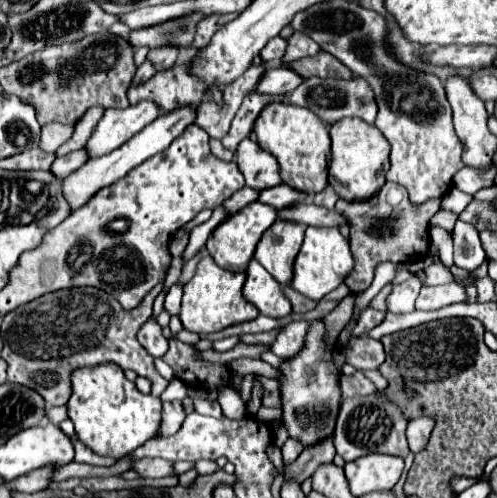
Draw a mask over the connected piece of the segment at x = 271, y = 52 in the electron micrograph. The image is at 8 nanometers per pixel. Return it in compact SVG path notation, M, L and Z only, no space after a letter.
M275 36L269 40L269 44L261 50L261 58L263 62L271 62L271 60L281 60L283 54L285 54L285 48L287 48L287 42L281 38L281 36Z

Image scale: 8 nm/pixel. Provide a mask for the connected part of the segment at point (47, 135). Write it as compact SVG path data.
M47 124L47 126L41 128L41 142L39 142L39 148L45 150L45 152L55 152L71 134L73 134L73 126Z

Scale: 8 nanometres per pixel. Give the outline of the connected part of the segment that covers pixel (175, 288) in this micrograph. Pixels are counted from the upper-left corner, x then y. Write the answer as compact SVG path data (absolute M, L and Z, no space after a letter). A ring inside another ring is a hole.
M175 282L175 284L169 288L167 298L165 298L165 308L167 308L171 314L179 314L181 296L183 296L183 284L181 284L181 282Z

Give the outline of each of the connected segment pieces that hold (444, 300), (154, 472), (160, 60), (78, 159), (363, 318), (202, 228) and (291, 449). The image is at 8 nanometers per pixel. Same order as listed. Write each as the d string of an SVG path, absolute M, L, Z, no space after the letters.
M457 282L445 284L445 286L423 286L415 308L417 310L437 310L453 302L463 302L465 300L465 290Z
M145 458L145 460L135 460L133 464L135 472L139 472L141 476L151 476L151 478L159 478L159 476L169 476L173 474L173 468L167 460L161 458Z
M171 46L149 50L149 54L147 54L147 62L151 62L157 70L173 68L175 66L175 58L177 58L177 48L171 48Z
M77 150L63 158L55 158L55 162L51 164L51 172L53 176L59 176L59 180L63 180L63 176L69 176L73 170L81 168L85 162L87 162L87 154L83 150Z
M373 308L363 310L361 316L359 316L359 320L357 320L357 326L355 326L355 336L371 330L371 328L377 326L377 324L381 324L383 318L385 318L385 312L375 312Z
M219 206L219 208L213 210L213 216L211 216L207 222L203 222L203 224L199 224L197 228L191 230L191 234L189 234L189 244L187 244L185 252L183 252L183 260L185 260L185 262L199 250L199 246L201 246L201 248L205 246L209 234L211 234L223 220L225 220L225 212L223 212L223 208Z
M289 438L283 446L283 456L285 456L285 464L293 462L293 456L299 456L303 452L303 442L297 438Z

